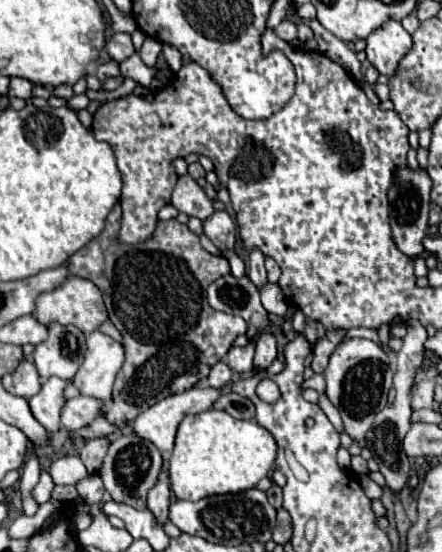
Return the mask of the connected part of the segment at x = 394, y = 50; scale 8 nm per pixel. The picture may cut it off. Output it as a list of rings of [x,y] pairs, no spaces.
[[[385,21],[367,37],[367,59],[383,75],[395,73],[403,55],[411,49],[411,35],[399,21]]]

